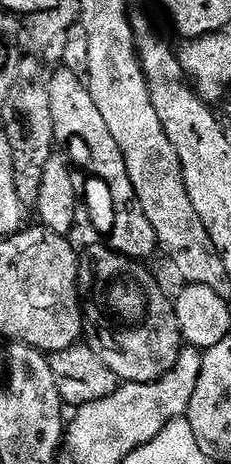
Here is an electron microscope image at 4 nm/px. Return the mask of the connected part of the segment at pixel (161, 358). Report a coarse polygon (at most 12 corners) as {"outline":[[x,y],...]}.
{"outline":[[82,248],[84,345],[50,352],[78,409],[151,383],[184,346],[144,264]]}

